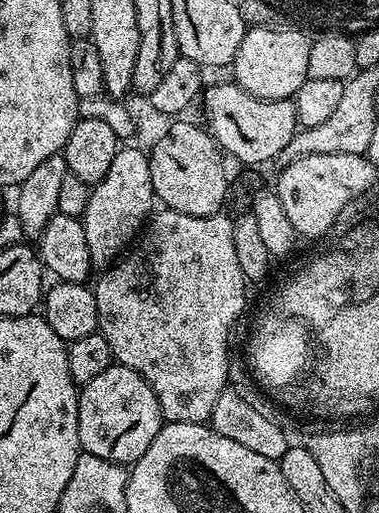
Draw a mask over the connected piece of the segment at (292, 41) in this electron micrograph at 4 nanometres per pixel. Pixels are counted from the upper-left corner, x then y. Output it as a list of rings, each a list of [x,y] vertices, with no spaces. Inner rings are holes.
[[[248,27],[247,33],[241,38],[241,46],[237,46],[233,65],[234,83],[243,87],[246,92],[262,100],[289,100],[306,82],[309,70],[309,46],[311,41],[306,36],[295,36],[295,32],[276,32],[267,27]]]

